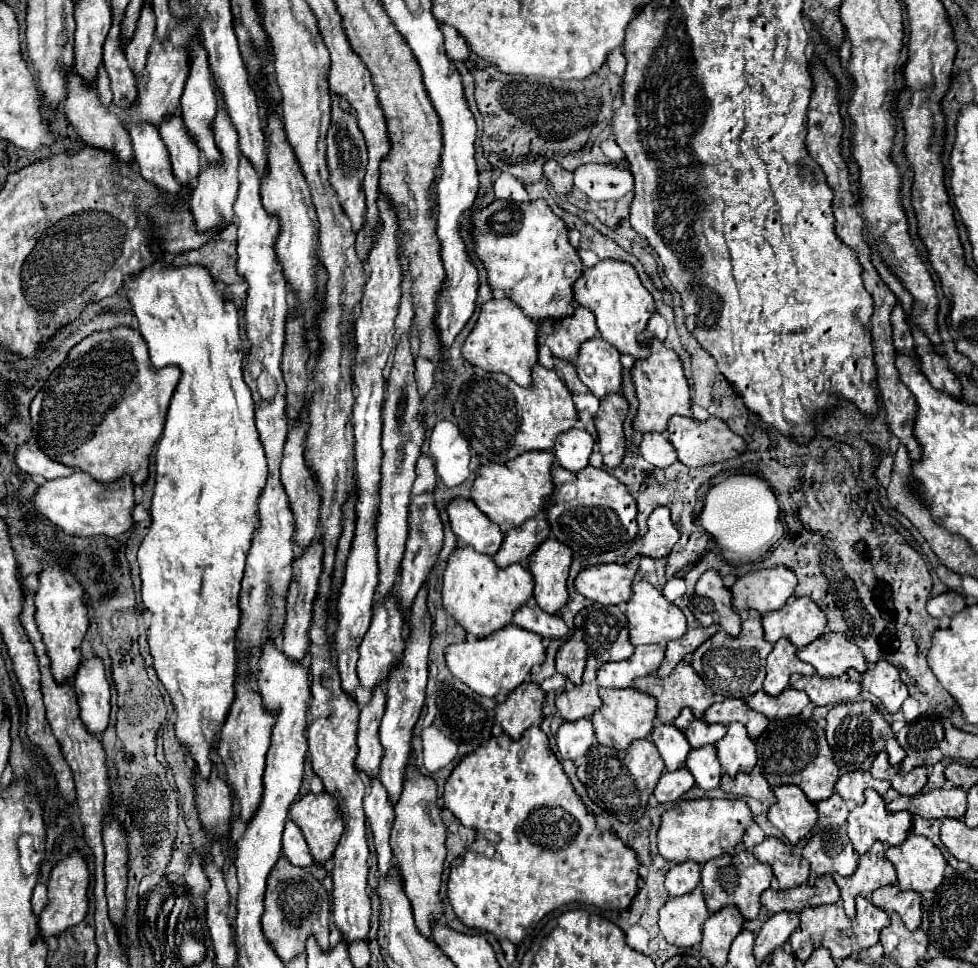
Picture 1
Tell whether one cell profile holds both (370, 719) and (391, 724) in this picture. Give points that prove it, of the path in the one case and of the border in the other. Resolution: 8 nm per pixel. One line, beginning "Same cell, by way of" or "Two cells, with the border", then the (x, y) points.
Two cells, with the border (378, 779), (384, 754), (379, 734), (381, 720), (383, 719), (387, 703), (384, 688)

